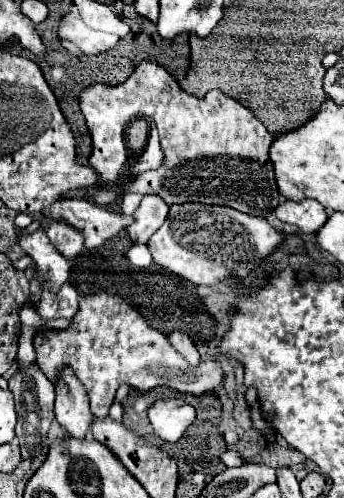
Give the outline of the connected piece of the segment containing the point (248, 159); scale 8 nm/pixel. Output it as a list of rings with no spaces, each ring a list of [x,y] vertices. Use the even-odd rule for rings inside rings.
[[[140,62],[132,76],[116,86],[94,84],[88,86],[80,94],[80,108],[86,118],[86,126],[92,138],[92,154],[88,164],[98,174],[98,187],[93,199],[100,204],[104,194],[110,194],[115,201],[122,194],[138,192],[138,194],[158,194],[168,206],[182,204],[182,202],[202,202],[202,204],[220,204],[234,210],[240,210],[250,216],[264,218],[266,214],[274,212],[280,200],[278,186],[274,180],[272,162],[268,158],[268,148],[274,140],[272,134],[264,128],[254,114],[240,106],[240,102],[224,96],[220,90],[210,90],[204,100],[184,92],[178,82],[156,62]],[[136,118],[154,118],[160,134],[160,146],[164,152],[164,160],[158,170],[128,174],[128,144],[126,144],[126,130],[132,120]]]

